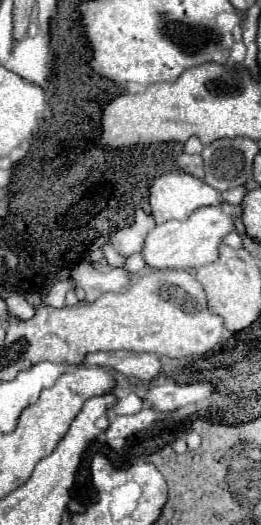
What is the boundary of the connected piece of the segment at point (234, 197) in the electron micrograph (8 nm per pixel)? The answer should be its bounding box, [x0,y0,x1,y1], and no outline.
[221,187,245,205]

